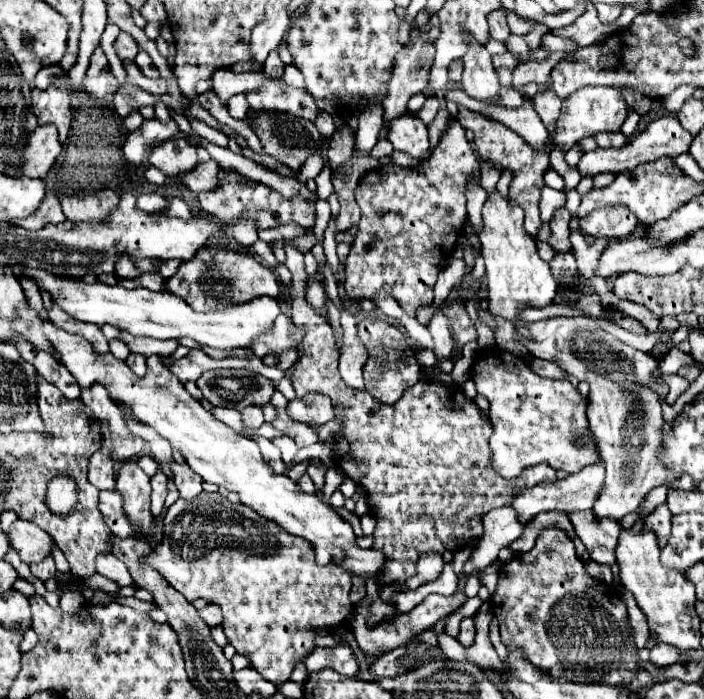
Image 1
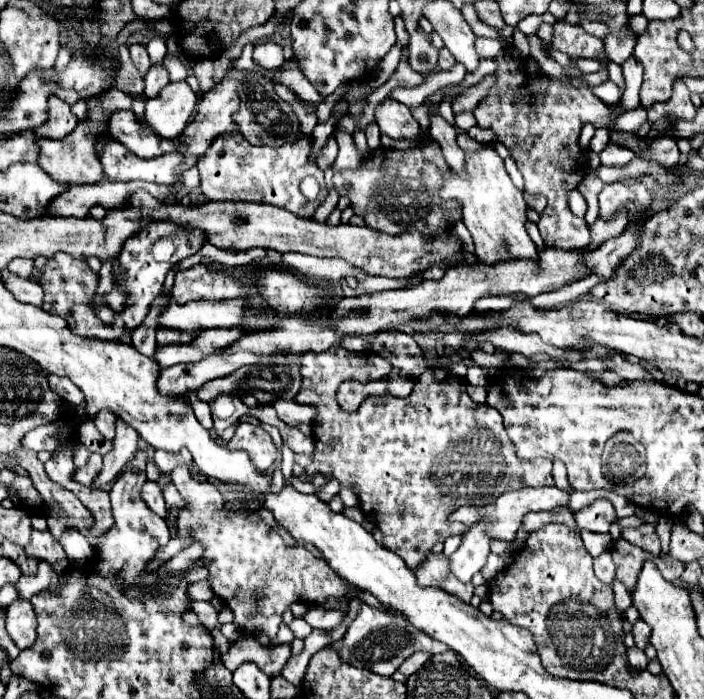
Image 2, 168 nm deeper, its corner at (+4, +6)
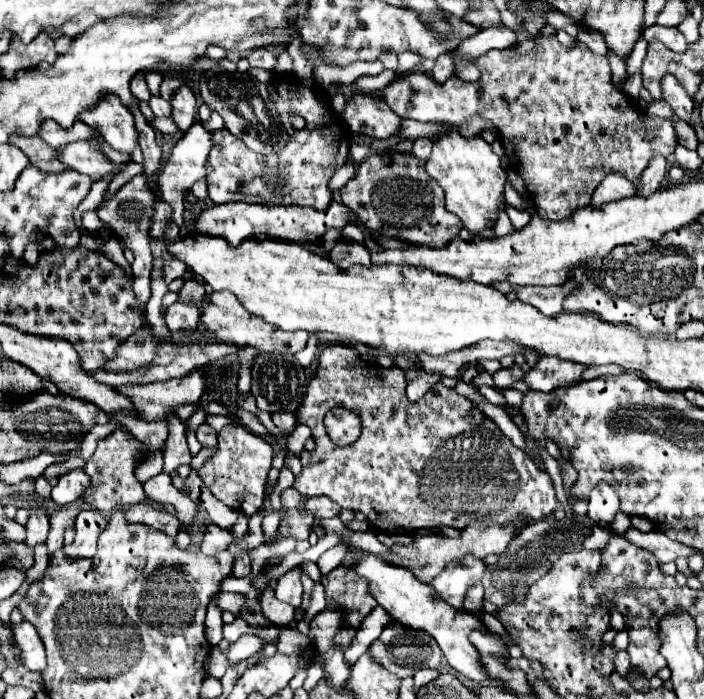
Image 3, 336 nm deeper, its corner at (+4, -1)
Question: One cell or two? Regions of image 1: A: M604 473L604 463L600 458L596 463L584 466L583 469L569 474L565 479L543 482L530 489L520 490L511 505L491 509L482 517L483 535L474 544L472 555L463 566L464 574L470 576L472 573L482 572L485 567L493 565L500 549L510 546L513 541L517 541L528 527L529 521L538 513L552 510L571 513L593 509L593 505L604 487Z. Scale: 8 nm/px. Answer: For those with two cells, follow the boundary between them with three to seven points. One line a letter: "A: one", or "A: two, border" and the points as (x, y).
A: two, border (511, 505), (517, 514), (517, 518), (528, 522)

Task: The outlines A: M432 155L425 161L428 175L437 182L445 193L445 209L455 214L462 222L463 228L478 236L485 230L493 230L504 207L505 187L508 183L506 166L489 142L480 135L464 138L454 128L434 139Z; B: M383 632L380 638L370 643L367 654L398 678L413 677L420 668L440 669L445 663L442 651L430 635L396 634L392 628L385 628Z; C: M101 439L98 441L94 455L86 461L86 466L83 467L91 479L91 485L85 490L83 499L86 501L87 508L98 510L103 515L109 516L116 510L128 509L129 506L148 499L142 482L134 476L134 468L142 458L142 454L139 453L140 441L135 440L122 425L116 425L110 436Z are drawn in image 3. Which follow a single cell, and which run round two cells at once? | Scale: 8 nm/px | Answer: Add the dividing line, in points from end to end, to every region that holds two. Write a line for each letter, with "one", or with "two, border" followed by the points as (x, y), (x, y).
A: one
B: one
C: one

